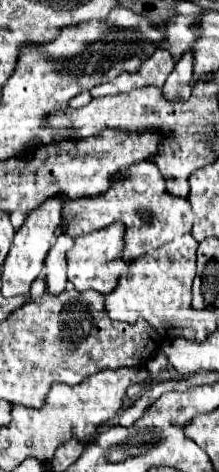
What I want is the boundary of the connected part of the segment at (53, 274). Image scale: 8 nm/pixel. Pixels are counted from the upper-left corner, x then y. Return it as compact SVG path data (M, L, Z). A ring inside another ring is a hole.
M56 232L56 242L52 244L48 258L44 260L44 278L50 294L60 294L66 284L66 252L74 246L74 238L66 232Z

